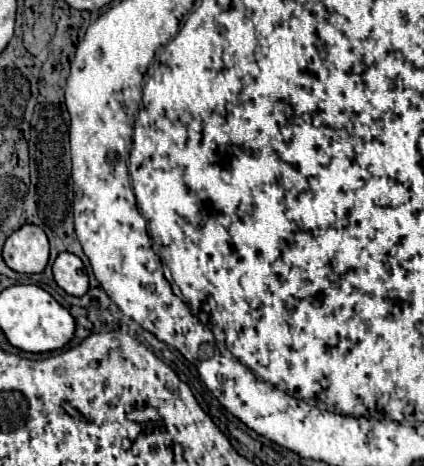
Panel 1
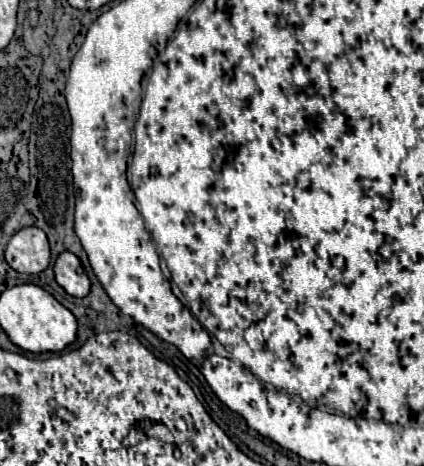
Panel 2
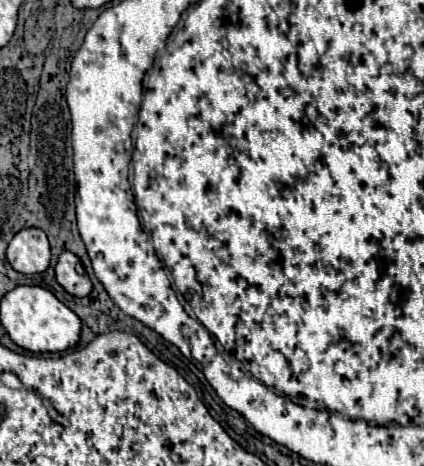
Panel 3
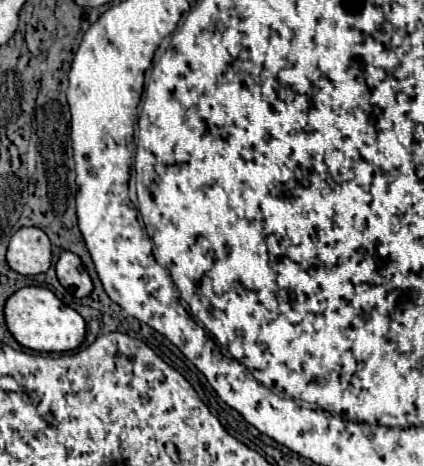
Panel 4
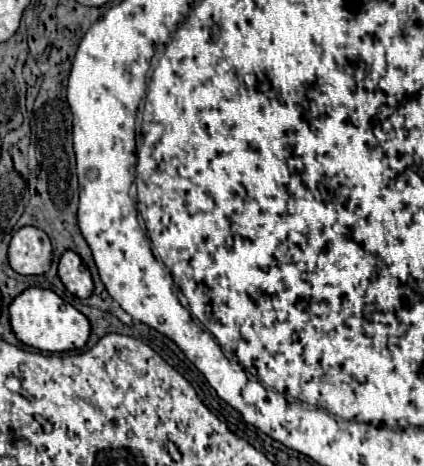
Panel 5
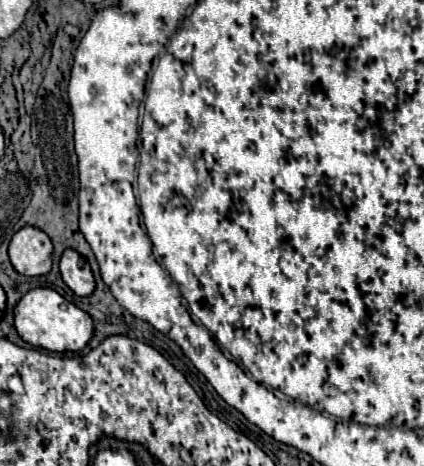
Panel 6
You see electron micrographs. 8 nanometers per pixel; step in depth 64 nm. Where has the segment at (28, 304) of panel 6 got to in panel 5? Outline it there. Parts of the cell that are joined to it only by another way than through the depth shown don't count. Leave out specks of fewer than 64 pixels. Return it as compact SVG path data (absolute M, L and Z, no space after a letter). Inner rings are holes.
M28 288L10 304L10 324L18 340L44 352L80 350L90 338L90 322L72 304L64 302L56 292L44 288Z

